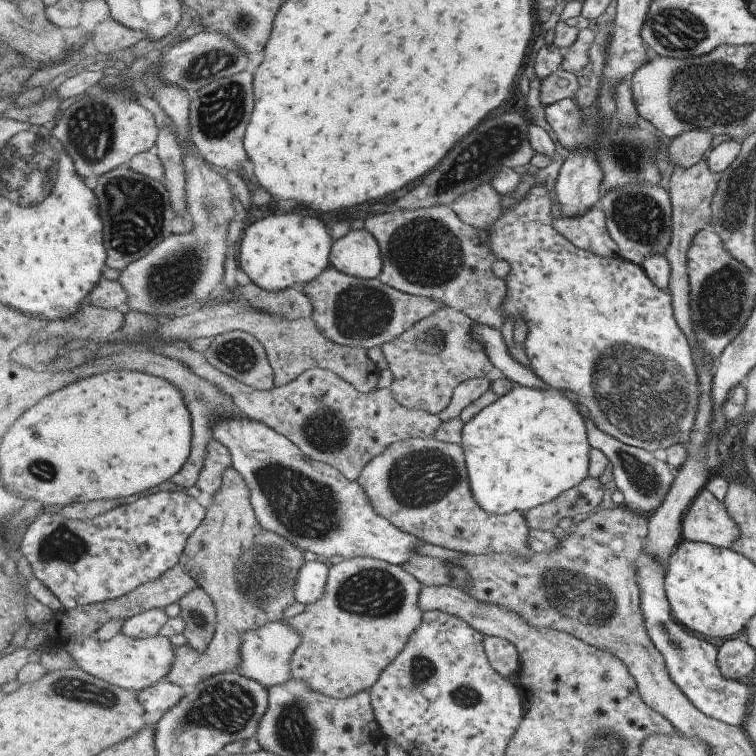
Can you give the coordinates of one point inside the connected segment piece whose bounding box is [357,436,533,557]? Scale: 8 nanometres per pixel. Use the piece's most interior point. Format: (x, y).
(422, 486)

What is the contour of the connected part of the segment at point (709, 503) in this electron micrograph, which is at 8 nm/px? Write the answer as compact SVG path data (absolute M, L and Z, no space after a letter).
M703 487L684 516L684 540L730 548L740 537L738 523L729 514L724 501L719 502Z

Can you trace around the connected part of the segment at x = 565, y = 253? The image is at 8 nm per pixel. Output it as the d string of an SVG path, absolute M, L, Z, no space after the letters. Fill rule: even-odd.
M535 183L531 190L523 199L516 200L512 205L504 210L500 217L490 226L489 234L492 242L493 252L497 259L505 260L510 265L510 271L505 276L508 286L508 293L502 302L504 316L514 318L515 322L526 322L528 333L524 342L524 350L530 360L530 367L533 372L549 387L571 392L574 398L581 405L587 408L590 419L594 425L608 435L614 436L625 444L645 449L646 451L659 450L659 448L669 449L677 443L689 445L690 434L695 424L698 413L698 402L700 388L698 387L699 373L692 357L693 351L688 336L679 326L677 315L674 311L674 299L670 290L662 289L647 273L639 263L624 258L621 254L612 257L582 249L571 239L556 229L556 222L553 216L553 200L549 199L547 186Z

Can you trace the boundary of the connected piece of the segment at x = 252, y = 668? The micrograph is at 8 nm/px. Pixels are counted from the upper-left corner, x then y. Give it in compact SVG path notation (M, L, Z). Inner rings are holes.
M289 621L272 622L272 626L244 633L242 644L242 666L239 672L247 678L262 683L266 688L282 685L292 678L292 661L301 642L302 632Z

